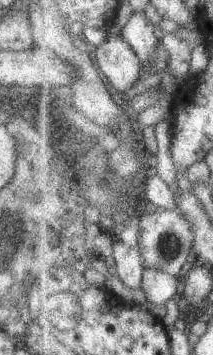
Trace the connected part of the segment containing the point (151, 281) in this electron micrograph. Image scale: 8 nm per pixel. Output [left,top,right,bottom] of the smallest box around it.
[142,267,179,305]

